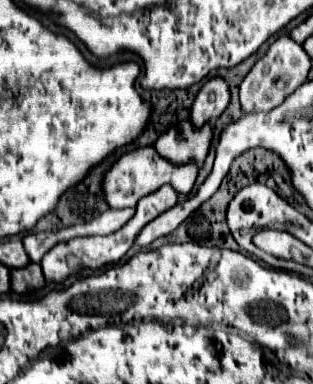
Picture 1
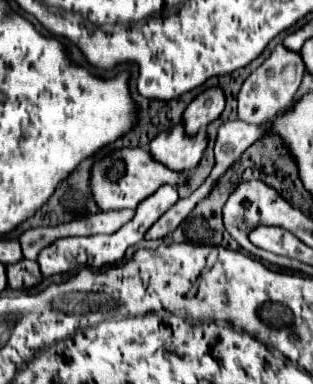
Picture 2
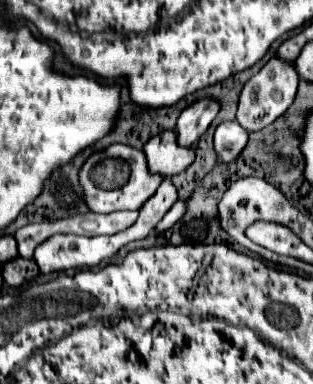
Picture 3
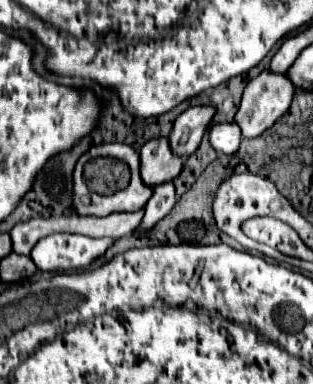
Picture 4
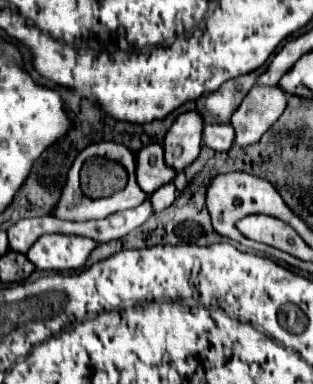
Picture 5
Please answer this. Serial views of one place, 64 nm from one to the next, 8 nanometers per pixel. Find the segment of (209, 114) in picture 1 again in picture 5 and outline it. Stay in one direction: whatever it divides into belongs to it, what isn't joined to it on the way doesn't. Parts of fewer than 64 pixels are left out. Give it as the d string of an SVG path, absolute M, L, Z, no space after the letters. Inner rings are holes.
M184 112L176 118L164 138L166 162L176 170L188 166L198 158L202 146L204 118L200 112Z

